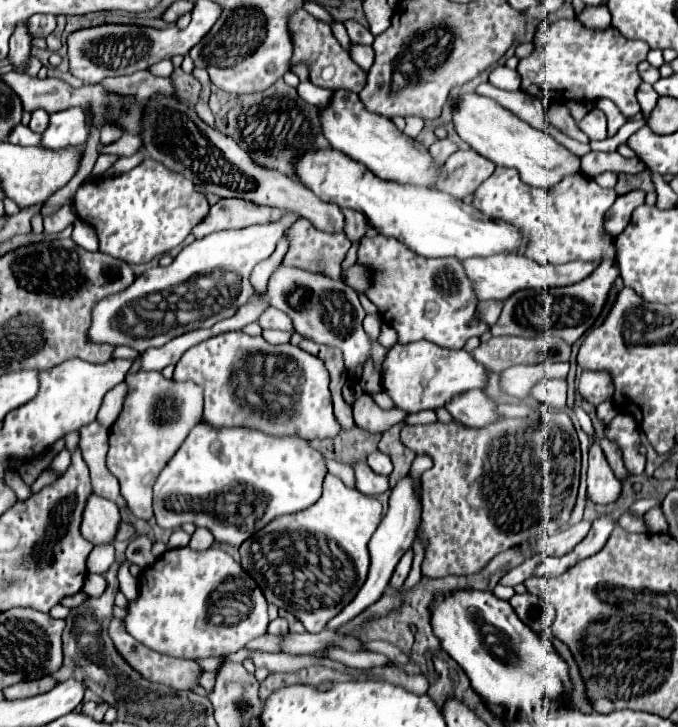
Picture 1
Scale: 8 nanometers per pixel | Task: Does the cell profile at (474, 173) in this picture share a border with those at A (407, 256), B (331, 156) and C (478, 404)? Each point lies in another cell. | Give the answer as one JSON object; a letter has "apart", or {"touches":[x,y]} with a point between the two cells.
{"A":"apart","B":{"touches":[448,193]},"C":"apart"}

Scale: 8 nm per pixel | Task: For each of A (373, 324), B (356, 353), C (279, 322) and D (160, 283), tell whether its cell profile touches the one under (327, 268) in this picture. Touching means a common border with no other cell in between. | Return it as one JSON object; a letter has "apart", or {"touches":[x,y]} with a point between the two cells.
{"A":"apart","B":{"touches":[311,271]},"C":"apart","D":{"touches":[288,227]}}

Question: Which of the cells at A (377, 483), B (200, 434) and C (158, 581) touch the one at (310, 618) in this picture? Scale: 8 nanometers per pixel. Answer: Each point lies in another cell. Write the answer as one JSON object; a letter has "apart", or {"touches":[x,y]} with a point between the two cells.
{"A":{"touches":[365,493]},"B":{"touches":[288,513]},"C":{"touches":[255,582]}}

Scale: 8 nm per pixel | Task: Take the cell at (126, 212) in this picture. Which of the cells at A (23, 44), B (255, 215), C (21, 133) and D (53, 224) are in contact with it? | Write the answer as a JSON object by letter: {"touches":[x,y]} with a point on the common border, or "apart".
{"A":"apart","B":{"touches":[202,219]},"C":"apart","D":{"touches":[75,210]}}

